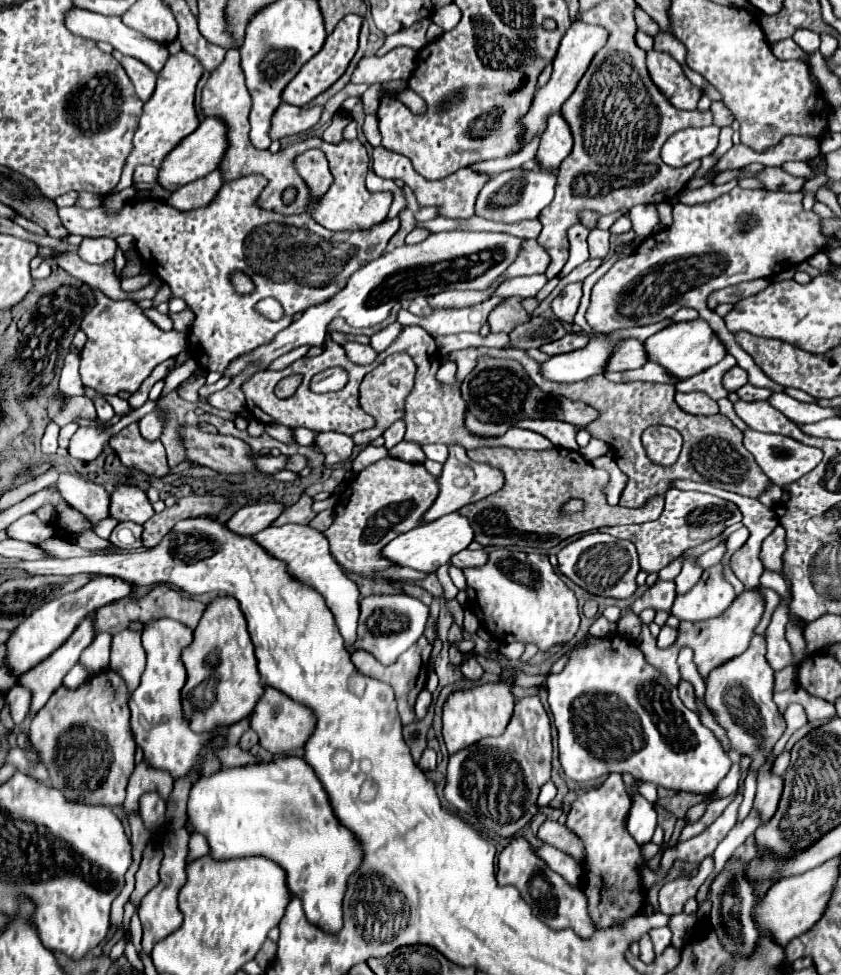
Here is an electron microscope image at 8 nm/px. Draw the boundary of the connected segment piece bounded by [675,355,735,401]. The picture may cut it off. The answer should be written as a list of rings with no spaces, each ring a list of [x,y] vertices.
[[[727,355],[721,363],[713,365],[711,369],[695,375],[695,377],[689,377],[685,381],[678,382],[675,385],[676,392],[692,392],[692,391],[703,391],[703,393],[709,393],[711,399],[719,401],[723,397],[727,397],[731,391],[727,391],[723,385],[721,385],[721,379],[725,375],[725,371],[729,369],[727,363],[735,363],[735,357]]]

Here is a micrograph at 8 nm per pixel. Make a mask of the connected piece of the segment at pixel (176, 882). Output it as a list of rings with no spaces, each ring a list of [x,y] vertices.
[[[177,829],[177,831],[167,833],[167,837],[163,841],[163,853],[165,853],[165,857],[163,857],[163,863],[161,863],[161,869],[159,869],[161,881],[159,881],[157,887],[153,887],[143,897],[141,907],[139,907],[139,919],[141,919],[141,925],[143,925],[143,951],[145,953],[151,953],[151,949],[157,941],[161,941],[167,935],[171,935],[173,931],[177,931],[183,923],[183,913],[179,911],[177,895],[187,881],[185,867],[187,867],[187,855],[189,855],[189,833],[185,829]]]

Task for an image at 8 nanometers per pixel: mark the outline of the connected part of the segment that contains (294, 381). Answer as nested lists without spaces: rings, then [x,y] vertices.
[[[294,374],[283,378],[275,387],[277,397],[284,399],[292,396],[302,382],[302,375]]]

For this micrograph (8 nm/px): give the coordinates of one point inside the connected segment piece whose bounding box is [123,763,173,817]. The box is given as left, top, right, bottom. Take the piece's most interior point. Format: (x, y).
(144, 779)

